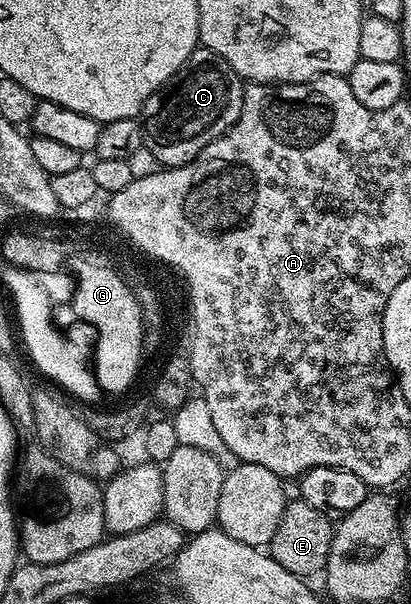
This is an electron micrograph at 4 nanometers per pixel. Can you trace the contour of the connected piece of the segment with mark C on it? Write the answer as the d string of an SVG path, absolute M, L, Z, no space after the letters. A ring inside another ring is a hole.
M205 47L195 49L194 54L184 63L184 67L180 67L180 71L172 75L170 82L161 85L144 103L140 120L146 136L145 149L152 151L152 155L156 155L158 164L162 167L186 165L192 159L196 159L196 155L200 155L200 151L204 151L208 143L227 133L236 123L236 119L240 119L243 88L242 78L227 63L225 57L216 55L211 49Z

